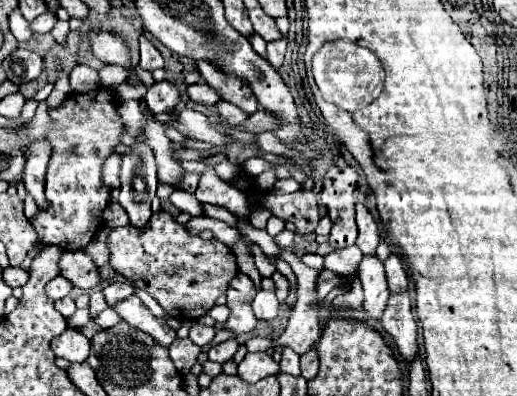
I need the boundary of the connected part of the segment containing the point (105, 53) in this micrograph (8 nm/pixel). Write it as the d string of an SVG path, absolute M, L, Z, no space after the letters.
M93 30L91 32L91 48L93 48L95 56L101 58L103 62L125 66L131 72L131 78L127 82L131 82L131 84L139 82L135 72L129 68L129 48L127 48L127 42L121 40L117 34Z

